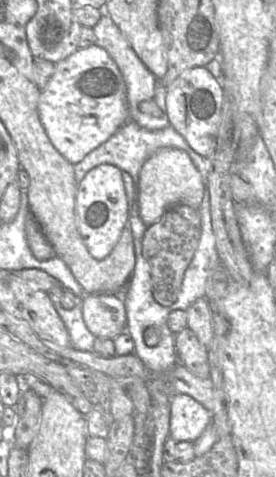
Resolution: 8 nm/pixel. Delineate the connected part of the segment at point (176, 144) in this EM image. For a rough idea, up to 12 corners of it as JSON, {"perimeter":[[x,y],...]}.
{"perimeter":[[128,120],[74,165],[78,184],[111,164],[132,176],[162,148],[188,151],[173,126],[148,130]]}

